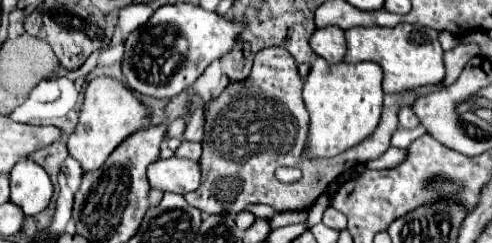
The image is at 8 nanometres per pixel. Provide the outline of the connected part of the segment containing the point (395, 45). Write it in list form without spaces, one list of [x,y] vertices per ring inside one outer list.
[[[396,25],[396,27],[352,27],[346,29],[348,53],[346,63],[374,61],[384,69],[384,93],[400,93],[430,83],[440,83],[446,75],[444,51],[438,33],[422,25]]]

